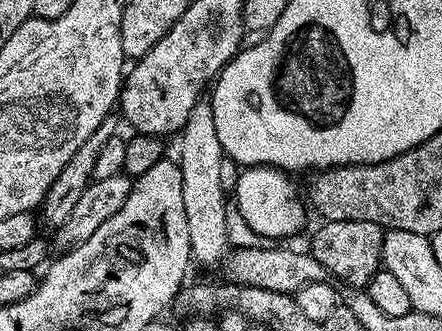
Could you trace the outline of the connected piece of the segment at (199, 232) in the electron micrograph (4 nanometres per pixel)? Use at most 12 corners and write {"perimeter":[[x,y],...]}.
{"perimeter":[[209,102],[179,133],[189,251],[226,259],[227,164]]}

